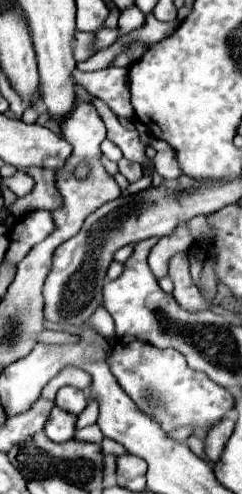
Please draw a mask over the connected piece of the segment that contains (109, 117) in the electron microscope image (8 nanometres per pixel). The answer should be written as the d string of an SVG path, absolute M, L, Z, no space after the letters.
M95 97L95 101L91 101L91 103L95 105L97 113L99 113L101 119L105 121L107 139L113 141L113 143L123 151L123 157L127 157L129 161L137 161L137 163L145 165L145 163L147 163L145 145L141 145L137 131L127 131L127 129L123 129L121 123L119 123L119 119L117 119L117 115L111 111L111 107L109 107L105 101L101 101L101 99Z

